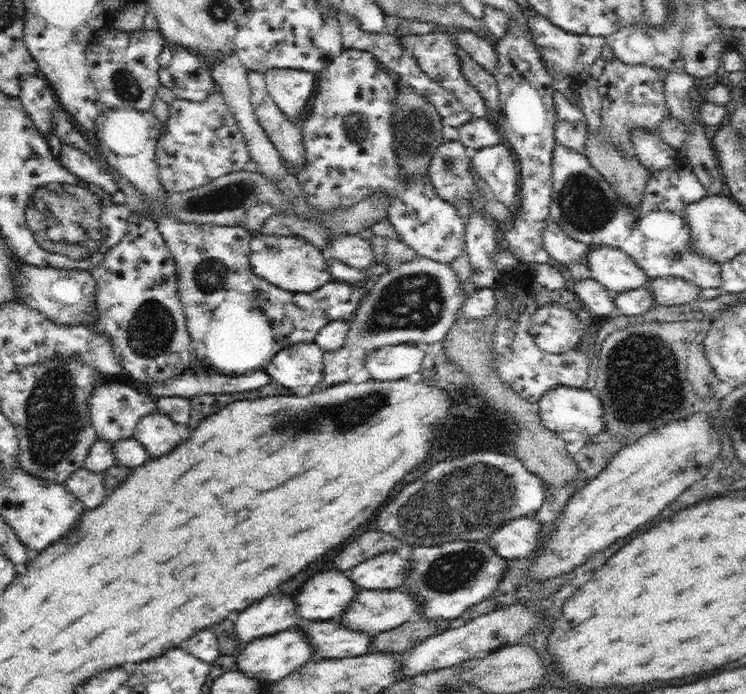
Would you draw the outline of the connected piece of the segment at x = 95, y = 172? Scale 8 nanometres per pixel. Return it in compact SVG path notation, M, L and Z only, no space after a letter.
M64 144L58 157L66 170L82 180L83 185L96 184L108 194L114 194L119 188L107 169L100 168L79 148Z

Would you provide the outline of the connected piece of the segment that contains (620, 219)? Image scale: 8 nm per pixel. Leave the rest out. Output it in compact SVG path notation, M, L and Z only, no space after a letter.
M556 144L552 164L550 217L574 240L591 248L605 244L623 250L650 279L679 276L701 289L721 289L721 264L696 253L690 245L690 225L684 208L709 194L686 160L683 159L674 168L666 167L666 170L653 172L645 186L640 206L633 211L590 164L584 152Z

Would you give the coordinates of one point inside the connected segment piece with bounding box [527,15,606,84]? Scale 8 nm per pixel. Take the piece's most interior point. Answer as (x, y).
(563, 52)

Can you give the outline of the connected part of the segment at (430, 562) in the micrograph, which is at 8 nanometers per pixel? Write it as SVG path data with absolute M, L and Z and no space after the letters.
M452 541L440 546L416 546L409 556L411 569L401 584L401 590L405 590L417 602L421 608L419 616L425 616L429 620L454 620L462 616L470 606L486 600L492 596L494 590L501 583L502 576L506 572L506 562L498 556L488 541Z

